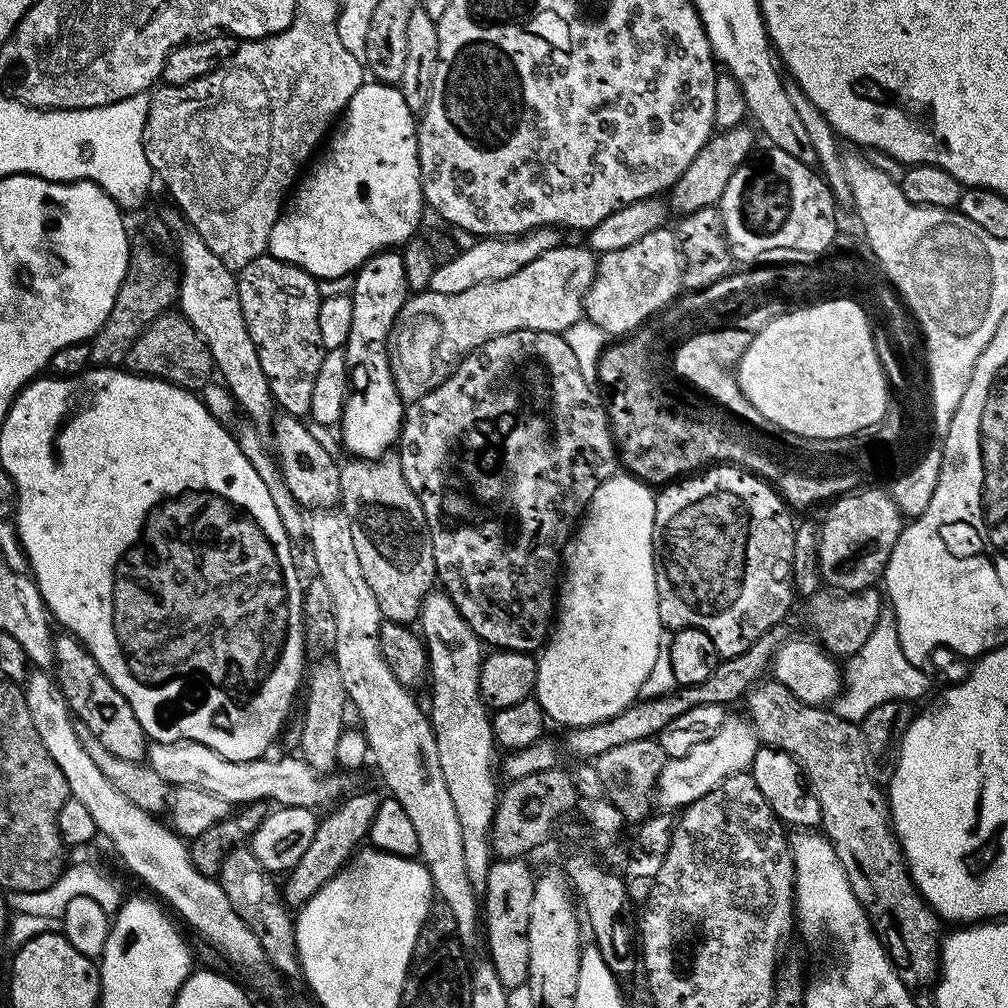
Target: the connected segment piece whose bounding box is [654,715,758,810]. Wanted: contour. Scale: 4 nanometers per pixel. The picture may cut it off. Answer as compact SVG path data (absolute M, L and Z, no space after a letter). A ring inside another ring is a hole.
M729 715L724 724L714 734L714 738L706 738L706 742L698 742L690 754L673 756L665 762L664 769L657 778L654 800L664 810L683 810L698 798L710 794L726 778L739 772L751 769L752 759L756 753L758 741L756 731L752 729L752 721ZM676 808L676 809L674 809Z

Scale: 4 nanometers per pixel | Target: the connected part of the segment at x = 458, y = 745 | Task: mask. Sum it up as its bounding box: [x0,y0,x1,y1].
[418,590,501,886]

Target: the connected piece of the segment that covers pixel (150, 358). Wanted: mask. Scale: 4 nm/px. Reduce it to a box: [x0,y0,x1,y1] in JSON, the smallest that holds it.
[126,310,214,390]

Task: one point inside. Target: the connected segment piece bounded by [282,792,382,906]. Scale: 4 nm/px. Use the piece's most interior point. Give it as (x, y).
(336, 838)

